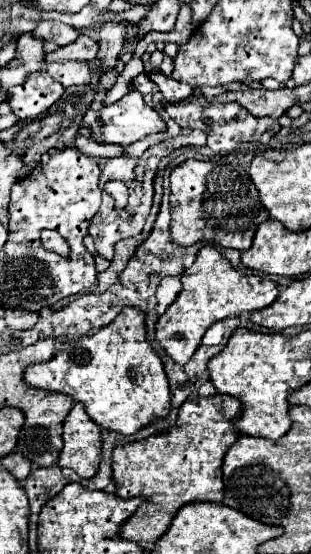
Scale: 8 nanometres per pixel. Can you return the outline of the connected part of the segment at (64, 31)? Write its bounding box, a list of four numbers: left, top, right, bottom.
[32,21,78,47]

